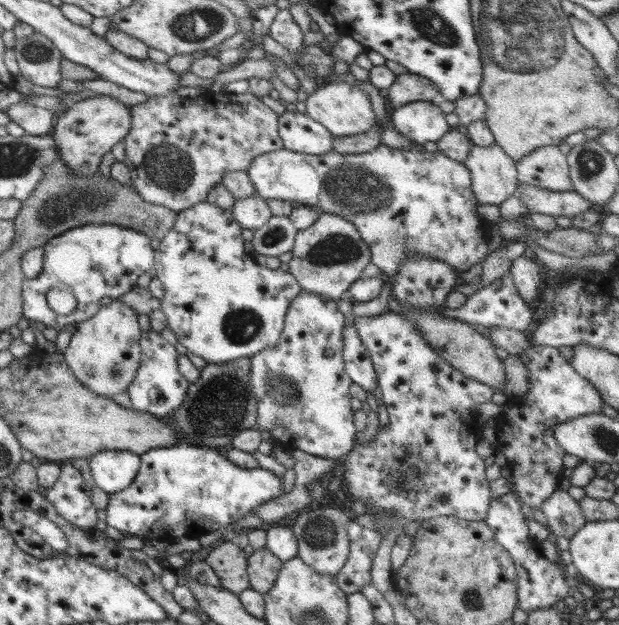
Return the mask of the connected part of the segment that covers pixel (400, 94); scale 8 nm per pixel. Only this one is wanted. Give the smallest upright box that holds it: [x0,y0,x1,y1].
[388,72,445,108]

